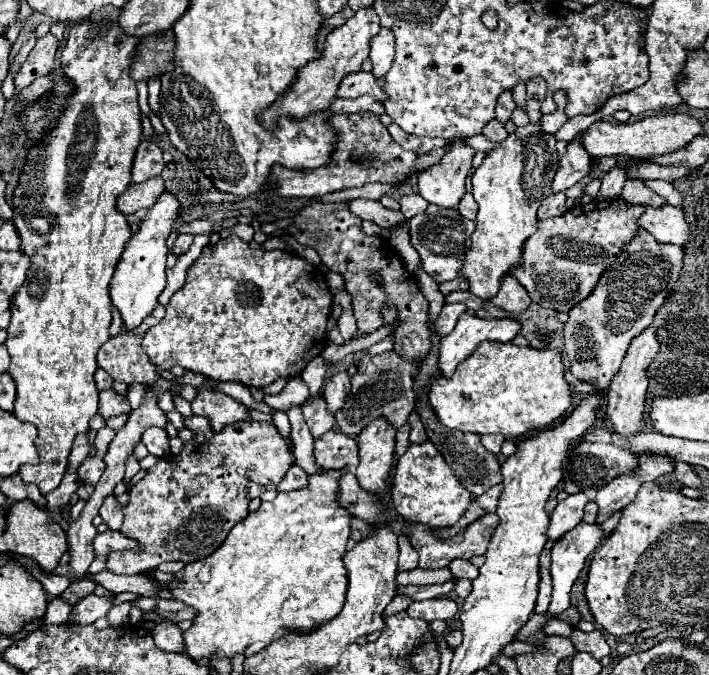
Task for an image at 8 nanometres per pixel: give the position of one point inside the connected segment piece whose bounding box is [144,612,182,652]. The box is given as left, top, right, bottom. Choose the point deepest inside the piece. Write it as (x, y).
(167, 635)

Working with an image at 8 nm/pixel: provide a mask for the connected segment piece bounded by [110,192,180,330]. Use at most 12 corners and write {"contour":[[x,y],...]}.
{"contour":[[164,192],[110,282],[126,330],[158,306],[180,202]]}

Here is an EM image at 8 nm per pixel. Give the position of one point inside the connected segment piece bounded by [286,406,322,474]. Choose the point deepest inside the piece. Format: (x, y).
(303, 443)

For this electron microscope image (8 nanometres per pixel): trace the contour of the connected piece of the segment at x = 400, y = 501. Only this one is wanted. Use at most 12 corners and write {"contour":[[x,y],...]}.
{"contour":[[410,444],[398,460],[392,504],[428,528],[466,512],[462,488],[442,454]]}

